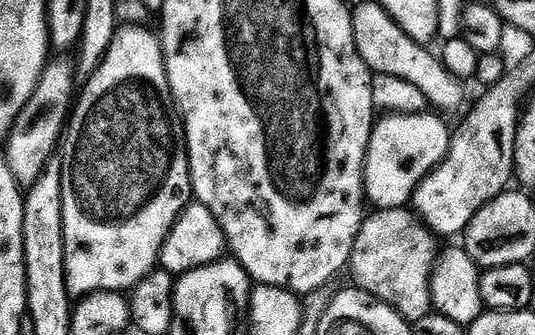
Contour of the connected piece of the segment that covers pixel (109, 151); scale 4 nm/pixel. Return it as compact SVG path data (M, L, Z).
M143 24L125 25L117 28L113 35L113 42L101 59L101 65L83 82L78 96L74 101L74 108L70 113L70 120L66 125L66 132L62 137L62 153L64 162L59 162L61 171L61 213L64 228L64 275L68 296L72 299L83 299L91 293L114 293L117 291L131 291L157 268L160 260L160 249L164 245L168 232L176 224L180 214L193 200L192 180L190 179L190 163L188 162L188 144L184 141L184 123L178 112L176 100L172 97L172 88L166 75L164 66L164 46L155 32L144 29Z

